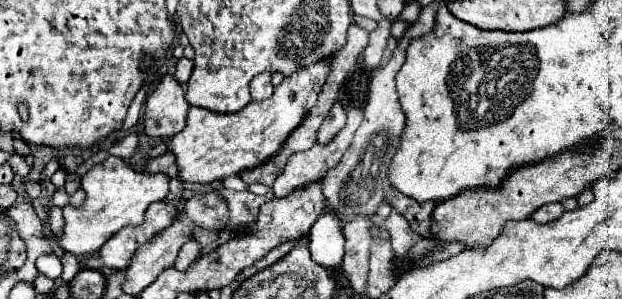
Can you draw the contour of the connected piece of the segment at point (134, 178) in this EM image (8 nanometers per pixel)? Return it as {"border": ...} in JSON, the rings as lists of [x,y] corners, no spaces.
{"border":[[[107,157],[105,161],[93,165],[87,175],[83,175],[81,181],[85,195],[83,205],[75,207],[65,205],[63,219],[65,225],[61,233],[51,233],[57,241],[57,245],[65,253],[73,253],[75,257],[83,257],[89,253],[95,253],[101,249],[101,245],[115,235],[119,229],[127,225],[141,225],[145,219],[145,211],[151,203],[161,201],[169,193],[169,177],[163,173],[157,175],[145,175],[139,171],[133,171],[123,159],[119,157]]]}

